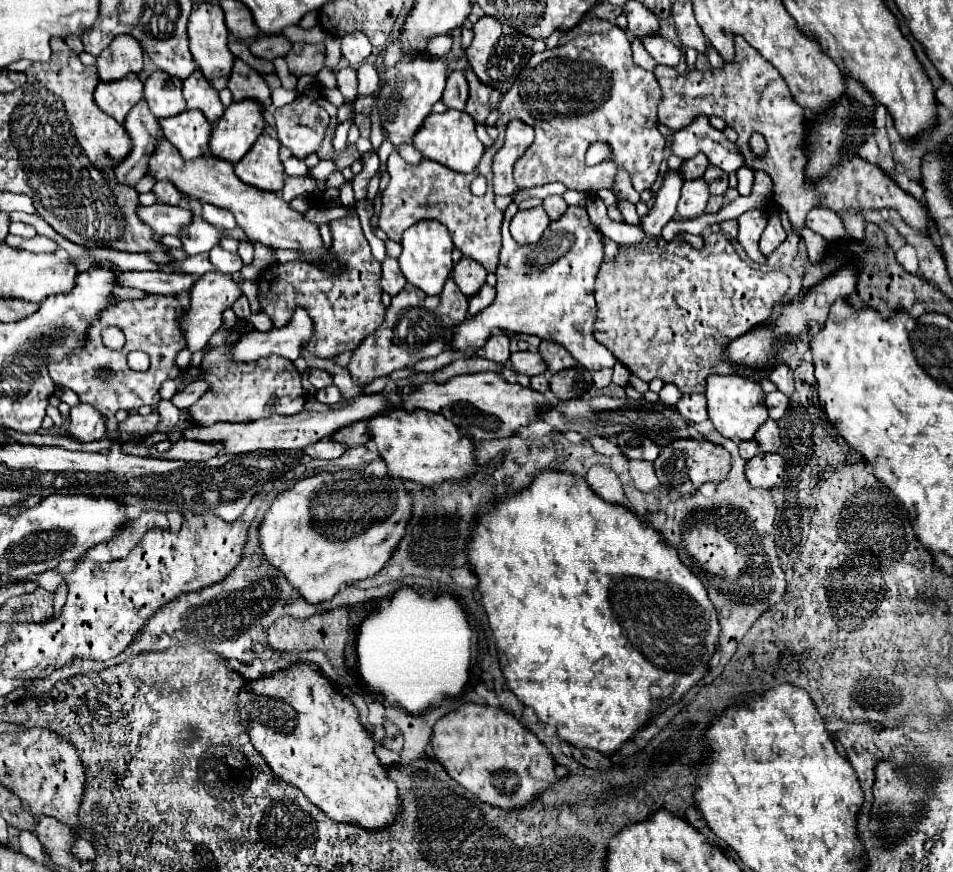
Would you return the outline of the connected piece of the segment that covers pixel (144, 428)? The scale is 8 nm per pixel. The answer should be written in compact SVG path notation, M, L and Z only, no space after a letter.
M153 411L153 413L149 413L149 415L139 415L139 413L133 413L127 421L123 421L123 423L119 423L119 433L121 435L127 435L127 433L151 433L151 431L155 431L155 427L157 427L157 423L159 423L159 415Z

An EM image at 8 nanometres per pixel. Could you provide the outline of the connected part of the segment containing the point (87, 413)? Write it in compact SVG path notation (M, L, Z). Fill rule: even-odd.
M81 403L71 409L71 423L69 423L69 435L77 439L79 443L99 441L105 437L105 419L103 415L87 405Z

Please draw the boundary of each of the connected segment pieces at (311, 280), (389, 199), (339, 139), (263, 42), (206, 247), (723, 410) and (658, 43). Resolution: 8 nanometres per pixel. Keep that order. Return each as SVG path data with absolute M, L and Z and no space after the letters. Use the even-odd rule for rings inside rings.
M353 209L349 211L349 217L329 223L333 233L331 251L341 257L339 261L343 265L339 275L329 275L327 271L319 271L319 267L303 261L293 261L291 265L273 265L259 277L259 301L263 313L267 313L279 329L291 321L297 307L307 309L315 333L307 341L305 349L325 359L353 351L363 337L369 337L385 319L385 305L381 303L381 263L371 255L359 217Z
M393 151L389 155L387 171L389 171L391 181L387 185L387 193L383 189L383 207L379 213L379 227L387 233L389 239L401 243L401 235L405 229L409 229L417 221L435 219L449 229L455 247L461 251L473 251L473 247L481 247L481 245L491 245L495 249L501 247L499 223L483 223L483 219L479 219L479 201L469 189L473 177L453 177L453 171L449 171L443 165L437 165L431 159L423 159L419 165L409 165L397 151ZM451 207L455 207L455 209L451 209ZM453 211L463 213L463 221L455 221L455 237L453 237L453 221L449 221L451 219L449 215ZM457 223L463 223L463 225L457 225ZM457 229L463 229L463 233L467 233L467 241L469 239L471 241L465 243L465 235L461 241L461 235L457 237ZM469 233L471 233L471 237L469 237Z
M347 120L343 125L337 127L337 131L335 131L335 139L333 139L333 147L337 147L337 151L335 151L337 155L339 155L341 151L345 151L345 147L347 147L347 133L349 133L349 129L353 124L353 120Z
M271 35L271 37L259 37L251 43L251 51L257 57L263 57L267 61L273 61L275 57L285 57L291 51L291 41L283 35Z
M193 219L193 223L187 227L187 235L183 235L181 241L187 255L197 255L203 251L211 251L215 245L219 245L221 237L221 229L207 225L207 221L203 219Z
M711 375L707 379L707 407L709 407L709 419L715 425L715 429L733 441L747 441L753 439L757 429L767 421L767 405L765 405L765 393L761 385L751 377L739 377L739 375Z
M643 37L641 41L659 65L677 67L677 63L681 61L681 51L671 41L667 41L665 37Z

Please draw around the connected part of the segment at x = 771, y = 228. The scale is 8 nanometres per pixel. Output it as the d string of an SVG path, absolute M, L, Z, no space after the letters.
M777 211L769 213L769 223L767 223L767 227L765 227L763 235L761 235L761 241L759 241L759 247L761 247L763 255L769 257L769 255L773 253L773 249L775 249L785 237L787 237L787 233L785 233L783 227L781 227L781 219L779 219Z

